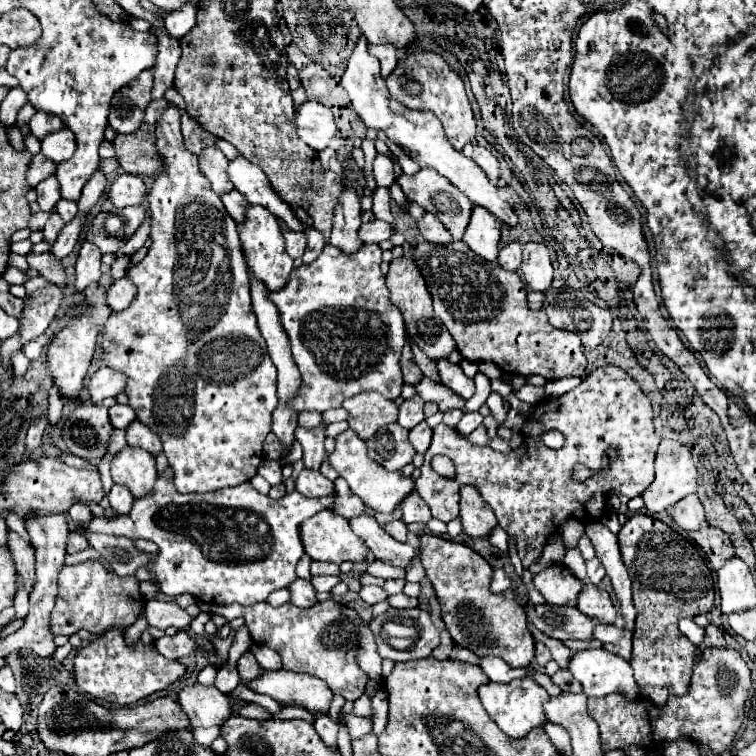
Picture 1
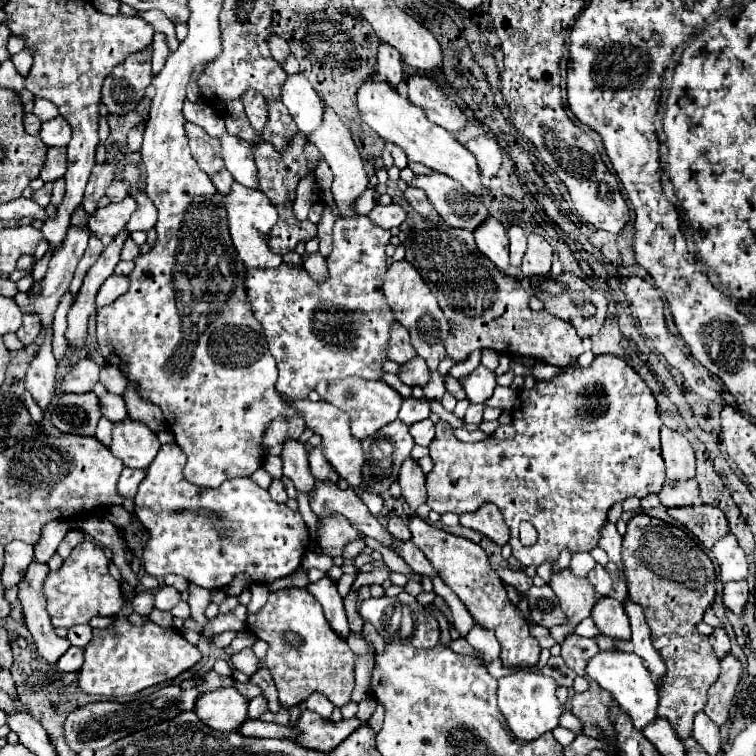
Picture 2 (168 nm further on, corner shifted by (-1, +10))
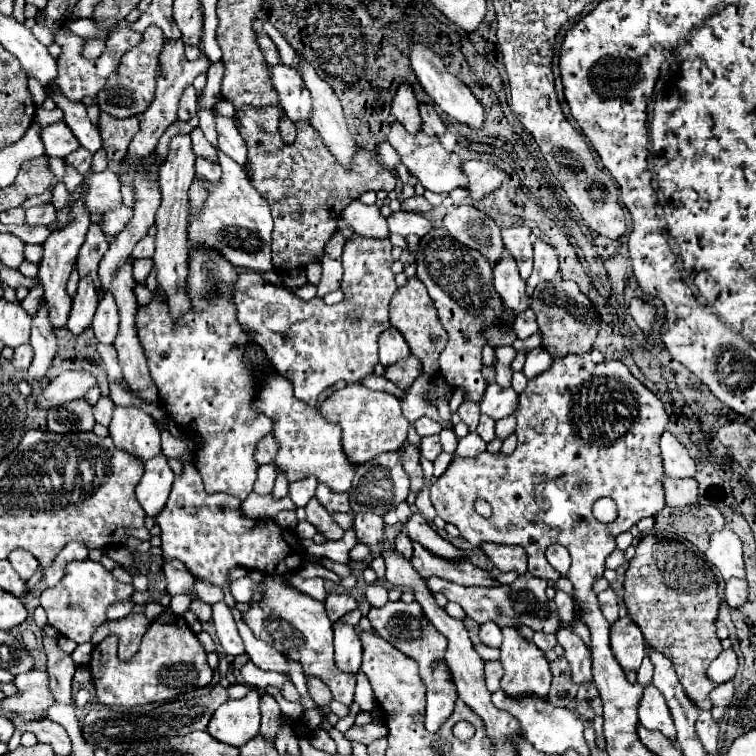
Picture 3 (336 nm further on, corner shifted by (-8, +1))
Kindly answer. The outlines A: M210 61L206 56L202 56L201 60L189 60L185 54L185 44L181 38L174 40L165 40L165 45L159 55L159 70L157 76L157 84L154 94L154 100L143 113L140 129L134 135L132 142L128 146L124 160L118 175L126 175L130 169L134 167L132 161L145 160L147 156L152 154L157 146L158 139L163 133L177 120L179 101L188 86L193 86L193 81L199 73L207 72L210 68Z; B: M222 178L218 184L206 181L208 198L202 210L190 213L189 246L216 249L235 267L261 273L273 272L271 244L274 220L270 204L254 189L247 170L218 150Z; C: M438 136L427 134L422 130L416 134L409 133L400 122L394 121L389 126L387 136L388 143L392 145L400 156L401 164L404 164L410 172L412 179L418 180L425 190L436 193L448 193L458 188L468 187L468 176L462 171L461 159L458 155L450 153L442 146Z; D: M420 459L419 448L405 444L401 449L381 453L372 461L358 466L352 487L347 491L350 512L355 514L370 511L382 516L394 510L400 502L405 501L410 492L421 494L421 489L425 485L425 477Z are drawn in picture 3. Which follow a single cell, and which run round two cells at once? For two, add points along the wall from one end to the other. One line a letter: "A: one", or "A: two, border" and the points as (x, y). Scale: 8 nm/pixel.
A: one
B: one
C: one
D: two, border (403, 448), (400, 461), (408, 477), (410, 491)

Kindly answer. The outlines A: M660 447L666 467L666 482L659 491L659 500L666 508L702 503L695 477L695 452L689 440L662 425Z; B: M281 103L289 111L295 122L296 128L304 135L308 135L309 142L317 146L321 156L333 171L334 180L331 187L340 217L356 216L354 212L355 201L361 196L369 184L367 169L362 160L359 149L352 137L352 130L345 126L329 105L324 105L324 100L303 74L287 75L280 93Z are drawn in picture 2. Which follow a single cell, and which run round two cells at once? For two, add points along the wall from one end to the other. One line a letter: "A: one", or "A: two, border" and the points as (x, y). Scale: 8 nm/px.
A: two, border (693, 479), (679, 481), (666, 481)
B: two, border (324, 105), (322, 122), (308, 135)

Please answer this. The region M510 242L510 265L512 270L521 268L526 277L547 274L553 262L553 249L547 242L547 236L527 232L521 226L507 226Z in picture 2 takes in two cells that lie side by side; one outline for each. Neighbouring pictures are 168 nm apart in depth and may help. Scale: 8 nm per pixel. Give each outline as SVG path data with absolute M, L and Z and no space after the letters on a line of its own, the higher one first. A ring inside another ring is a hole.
M507 226L507 235L510 242L510 265L512 270L519 268L528 245L527 231L521 226Z
M527 232L528 245L520 264L521 272L526 277L547 274L553 262L553 249L547 242L547 236Z

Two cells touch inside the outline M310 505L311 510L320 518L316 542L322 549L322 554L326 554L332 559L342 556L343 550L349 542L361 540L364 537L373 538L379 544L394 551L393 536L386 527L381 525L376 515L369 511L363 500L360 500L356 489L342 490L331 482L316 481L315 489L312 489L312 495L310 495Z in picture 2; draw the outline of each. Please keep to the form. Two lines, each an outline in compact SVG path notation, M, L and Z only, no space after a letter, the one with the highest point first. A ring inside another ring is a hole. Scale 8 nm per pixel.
M316 481L315 489L312 489L310 495L310 505L320 519L340 514L355 531L394 551L393 536L381 525L376 515L369 511L363 500L360 500L356 489L342 490L331 482Z
M336 514L320 519L316 542L322 549L322 554L333 559L343 555L343 550L349 542L363 538L363 533L355 531L346 518Z

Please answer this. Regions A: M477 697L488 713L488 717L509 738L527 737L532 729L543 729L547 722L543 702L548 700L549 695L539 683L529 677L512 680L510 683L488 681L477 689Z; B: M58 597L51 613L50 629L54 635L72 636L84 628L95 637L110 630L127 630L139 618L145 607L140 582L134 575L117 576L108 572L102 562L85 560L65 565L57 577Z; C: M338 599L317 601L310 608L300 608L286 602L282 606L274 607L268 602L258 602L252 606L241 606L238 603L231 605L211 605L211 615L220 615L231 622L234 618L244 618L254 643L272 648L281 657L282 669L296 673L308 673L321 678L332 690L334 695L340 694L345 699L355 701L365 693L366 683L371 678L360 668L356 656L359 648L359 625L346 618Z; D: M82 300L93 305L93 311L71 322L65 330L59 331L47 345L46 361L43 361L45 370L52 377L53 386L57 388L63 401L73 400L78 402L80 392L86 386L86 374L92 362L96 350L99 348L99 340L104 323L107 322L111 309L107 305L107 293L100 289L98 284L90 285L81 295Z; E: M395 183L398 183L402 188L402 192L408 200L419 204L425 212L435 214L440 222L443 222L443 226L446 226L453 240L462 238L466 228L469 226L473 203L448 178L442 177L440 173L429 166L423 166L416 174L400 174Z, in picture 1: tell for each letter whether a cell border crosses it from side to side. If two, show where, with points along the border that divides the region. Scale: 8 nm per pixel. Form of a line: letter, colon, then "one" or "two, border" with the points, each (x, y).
A: one
B: one
C: one
D: one
E: one

